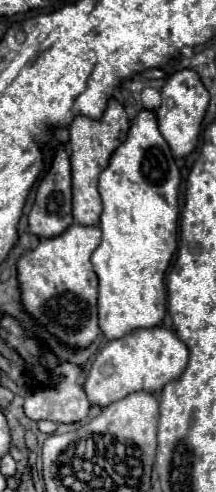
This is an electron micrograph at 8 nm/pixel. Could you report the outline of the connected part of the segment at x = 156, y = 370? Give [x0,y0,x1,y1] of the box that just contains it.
[82,326,188,408]

